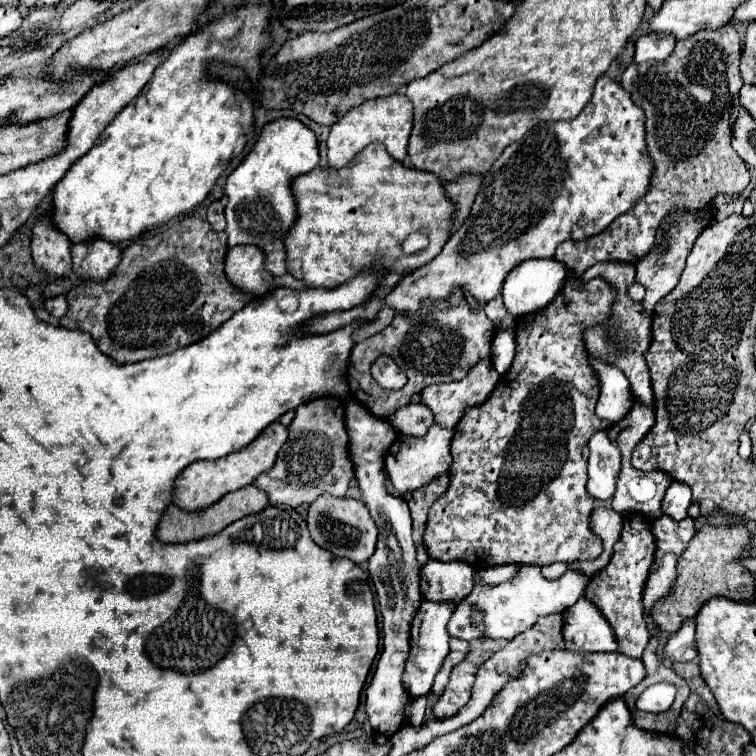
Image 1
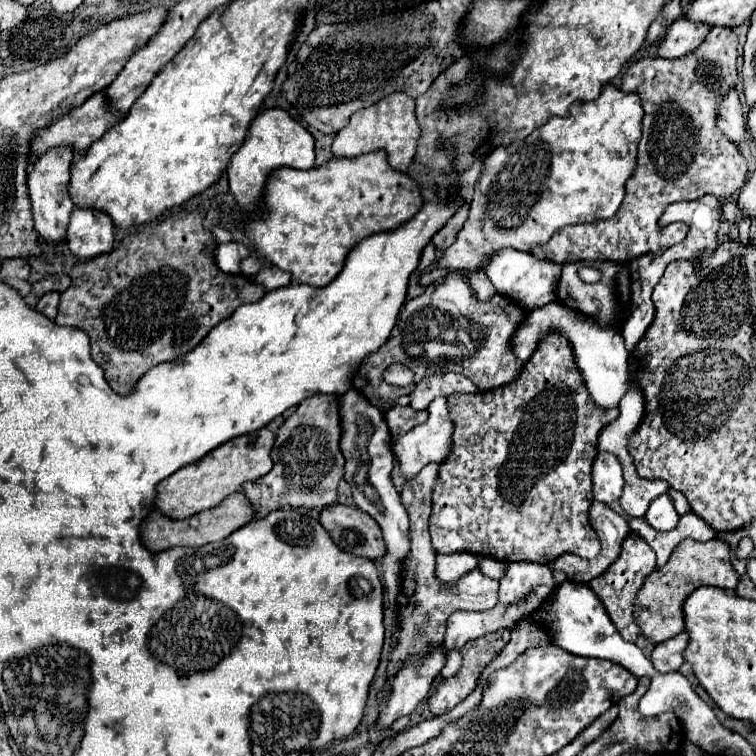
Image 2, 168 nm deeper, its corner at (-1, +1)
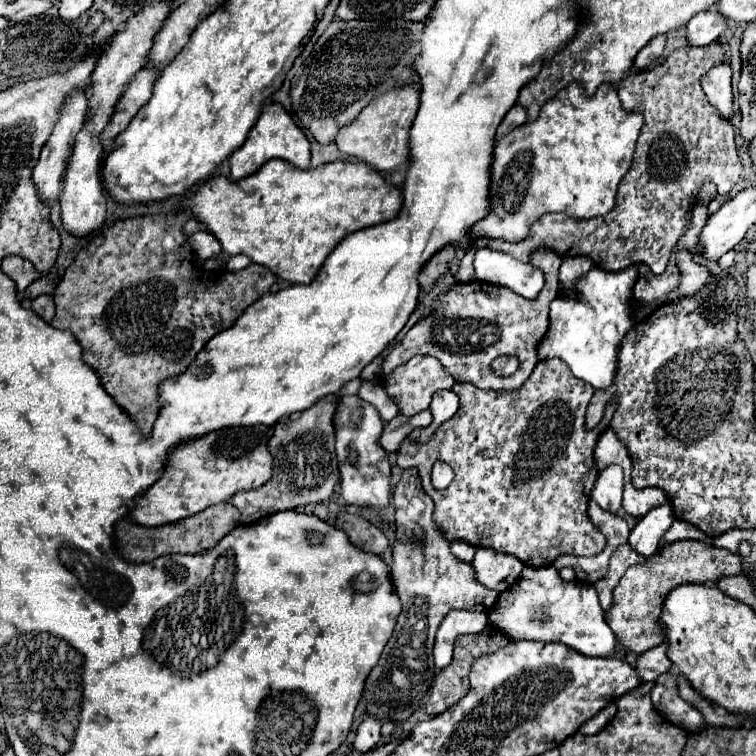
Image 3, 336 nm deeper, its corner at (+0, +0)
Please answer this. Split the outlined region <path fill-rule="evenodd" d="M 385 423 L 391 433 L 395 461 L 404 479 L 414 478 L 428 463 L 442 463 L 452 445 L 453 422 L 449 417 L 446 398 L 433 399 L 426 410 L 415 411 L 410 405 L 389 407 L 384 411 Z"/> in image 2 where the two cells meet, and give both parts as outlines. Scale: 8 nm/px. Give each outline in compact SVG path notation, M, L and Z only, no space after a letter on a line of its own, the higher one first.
M439 396L433 399L426 409L429 417L425 423L416 425L411 431L402 435L392 444L395 461L400 465L404 479L414 478L428 463L442 463L449 455L452 445L453 422L449 417L446 398Z
M410 405L389 407L384 411L385 423L391 433L393 443L416 425L425 423L428 417L427 410L415 411Z

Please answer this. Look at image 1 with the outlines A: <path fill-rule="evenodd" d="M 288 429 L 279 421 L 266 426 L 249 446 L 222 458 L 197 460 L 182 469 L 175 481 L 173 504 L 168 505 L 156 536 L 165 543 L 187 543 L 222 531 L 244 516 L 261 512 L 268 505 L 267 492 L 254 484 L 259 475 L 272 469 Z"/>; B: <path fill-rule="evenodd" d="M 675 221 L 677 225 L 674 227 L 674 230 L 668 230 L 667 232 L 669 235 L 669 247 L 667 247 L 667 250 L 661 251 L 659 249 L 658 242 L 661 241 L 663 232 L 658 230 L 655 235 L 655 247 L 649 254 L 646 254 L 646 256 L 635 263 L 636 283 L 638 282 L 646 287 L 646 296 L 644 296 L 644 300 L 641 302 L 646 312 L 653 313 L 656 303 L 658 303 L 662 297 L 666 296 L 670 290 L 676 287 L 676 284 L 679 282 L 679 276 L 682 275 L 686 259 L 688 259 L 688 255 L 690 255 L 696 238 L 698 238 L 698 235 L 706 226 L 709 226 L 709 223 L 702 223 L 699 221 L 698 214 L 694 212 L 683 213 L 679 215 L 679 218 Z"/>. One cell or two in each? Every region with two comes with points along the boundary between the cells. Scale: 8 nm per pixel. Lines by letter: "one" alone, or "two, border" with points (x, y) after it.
A: two, border (253, 483), (234, 489), (214, 503), (199, 510), (186, 510), (173, 504)
B: one

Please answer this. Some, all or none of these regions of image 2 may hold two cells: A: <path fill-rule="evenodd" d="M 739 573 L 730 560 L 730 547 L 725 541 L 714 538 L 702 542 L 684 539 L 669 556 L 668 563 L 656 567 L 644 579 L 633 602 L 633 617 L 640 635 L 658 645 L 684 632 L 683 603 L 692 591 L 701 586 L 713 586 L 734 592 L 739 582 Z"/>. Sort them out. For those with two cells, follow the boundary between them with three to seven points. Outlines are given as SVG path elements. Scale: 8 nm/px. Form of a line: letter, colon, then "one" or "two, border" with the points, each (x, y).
A: one

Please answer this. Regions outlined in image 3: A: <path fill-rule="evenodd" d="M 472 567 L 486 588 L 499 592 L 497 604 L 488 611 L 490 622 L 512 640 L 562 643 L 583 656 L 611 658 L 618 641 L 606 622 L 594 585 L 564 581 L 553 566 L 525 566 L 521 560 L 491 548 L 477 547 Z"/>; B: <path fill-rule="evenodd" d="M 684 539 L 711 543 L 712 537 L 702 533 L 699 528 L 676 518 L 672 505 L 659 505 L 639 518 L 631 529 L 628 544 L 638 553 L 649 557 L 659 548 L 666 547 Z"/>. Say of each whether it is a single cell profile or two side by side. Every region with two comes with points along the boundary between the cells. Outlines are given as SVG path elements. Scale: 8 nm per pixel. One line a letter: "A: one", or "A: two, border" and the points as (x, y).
A: two, border (525, 566), (521, 570), (518, 579), (507, 590), (499, 593)
B: two, border (676, 518), (659, 540), (659, 547)

